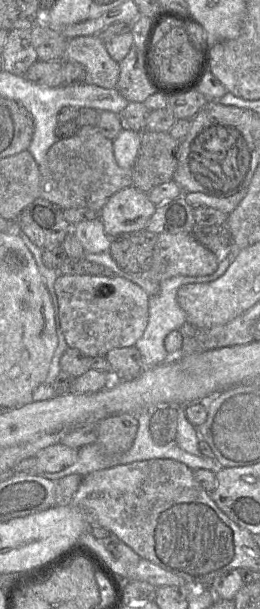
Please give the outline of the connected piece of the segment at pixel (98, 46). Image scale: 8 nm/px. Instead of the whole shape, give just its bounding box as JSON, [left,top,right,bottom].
[64,35,119,88]

